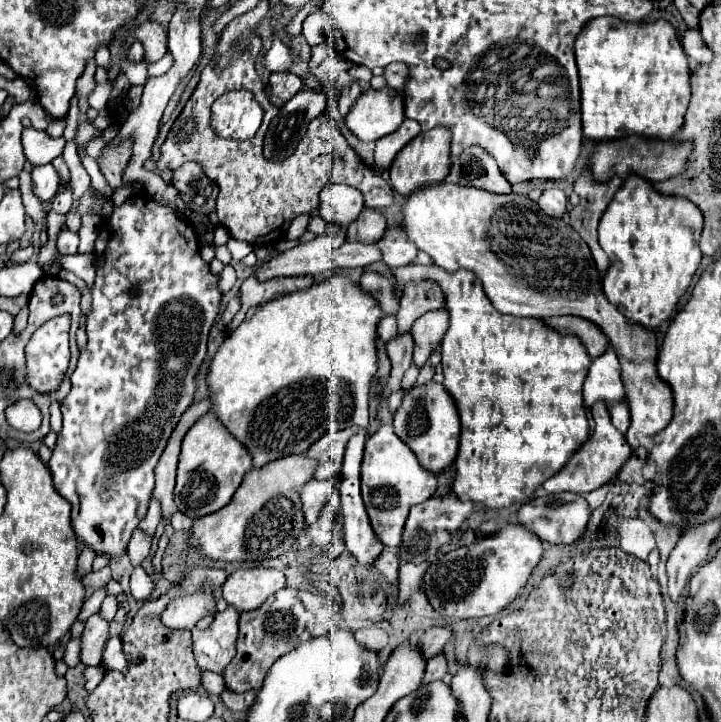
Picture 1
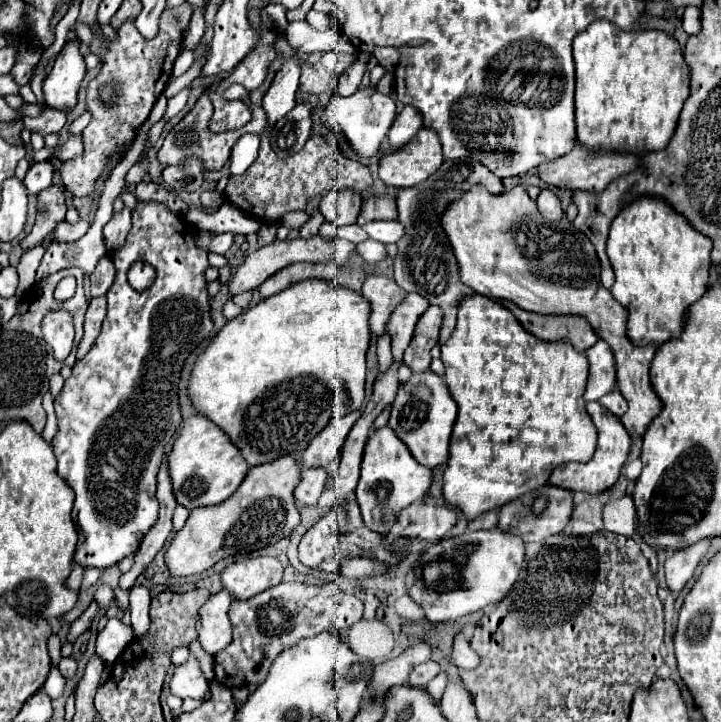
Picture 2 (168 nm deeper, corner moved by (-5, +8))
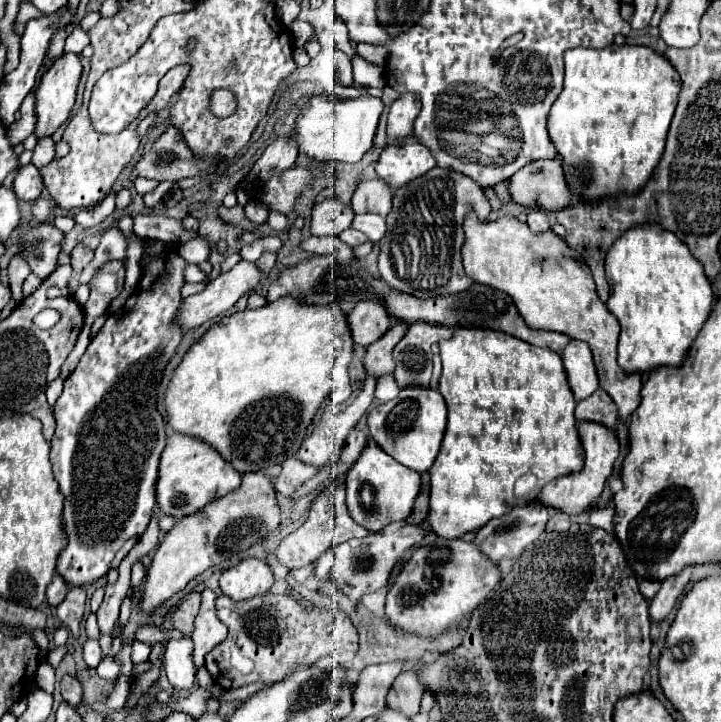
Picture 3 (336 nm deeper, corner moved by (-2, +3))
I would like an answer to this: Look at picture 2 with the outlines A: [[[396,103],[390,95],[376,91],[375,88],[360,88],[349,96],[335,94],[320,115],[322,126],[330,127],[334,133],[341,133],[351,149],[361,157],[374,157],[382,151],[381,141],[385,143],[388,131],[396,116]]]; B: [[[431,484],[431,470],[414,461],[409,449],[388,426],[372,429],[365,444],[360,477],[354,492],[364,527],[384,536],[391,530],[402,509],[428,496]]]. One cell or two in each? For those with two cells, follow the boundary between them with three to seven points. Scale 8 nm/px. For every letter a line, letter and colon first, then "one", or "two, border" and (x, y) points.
A: one
B: one

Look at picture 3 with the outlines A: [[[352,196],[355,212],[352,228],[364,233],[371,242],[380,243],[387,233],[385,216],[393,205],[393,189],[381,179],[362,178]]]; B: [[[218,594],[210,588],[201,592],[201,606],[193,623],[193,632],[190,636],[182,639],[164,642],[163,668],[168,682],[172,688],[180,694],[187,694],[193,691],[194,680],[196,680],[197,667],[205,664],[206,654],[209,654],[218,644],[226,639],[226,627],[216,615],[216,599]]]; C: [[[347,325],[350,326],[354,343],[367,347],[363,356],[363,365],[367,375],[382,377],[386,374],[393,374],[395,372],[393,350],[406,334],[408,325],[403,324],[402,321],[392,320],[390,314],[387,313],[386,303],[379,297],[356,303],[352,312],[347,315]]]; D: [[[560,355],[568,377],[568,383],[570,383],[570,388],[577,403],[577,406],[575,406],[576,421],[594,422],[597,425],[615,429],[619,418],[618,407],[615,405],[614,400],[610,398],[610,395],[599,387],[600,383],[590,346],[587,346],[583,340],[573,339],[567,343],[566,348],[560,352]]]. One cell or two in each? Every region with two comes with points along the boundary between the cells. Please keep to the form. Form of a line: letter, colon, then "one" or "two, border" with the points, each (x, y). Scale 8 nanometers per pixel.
A: two, border (355, 215), (357, 213), (372, 212), (384, 217)
B: two, border (190, 636), (192, 659), (197, 666)
C: two, border (393, 320), (390, 327), (367, 347)
D: two, border (598, 386), (587, 398), (583, 398), (577, 403)

